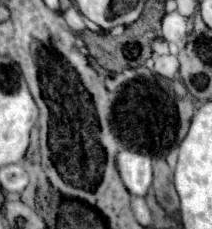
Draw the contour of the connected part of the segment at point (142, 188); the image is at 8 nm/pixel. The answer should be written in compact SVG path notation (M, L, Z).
M122 150L118 154L118 170L124 186L132 196L146 196L152 186L152 158L140 152Z

